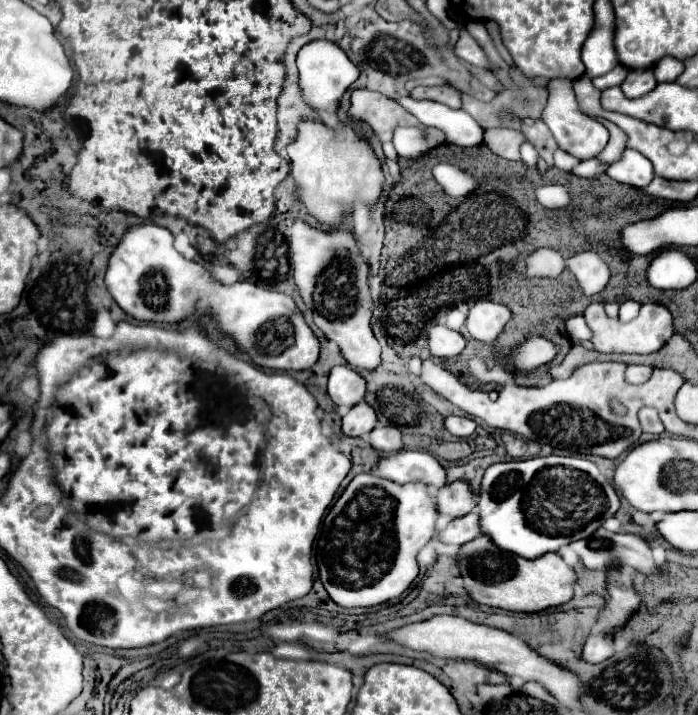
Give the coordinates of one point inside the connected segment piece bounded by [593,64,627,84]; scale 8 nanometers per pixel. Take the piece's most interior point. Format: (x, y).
(615, 76)

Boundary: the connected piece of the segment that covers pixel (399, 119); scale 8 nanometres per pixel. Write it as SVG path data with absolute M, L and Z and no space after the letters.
M367 88L355 90L351 96L349 120L367 124L381 142L393 138L393 128L397 126L419 126L417 118L411 116L397 100L383 96L381 92L371 92Z

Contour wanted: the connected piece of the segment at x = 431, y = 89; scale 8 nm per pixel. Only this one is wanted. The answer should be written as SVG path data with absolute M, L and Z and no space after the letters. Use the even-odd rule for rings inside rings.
M445 84L445 86L419 86L411 90L413 98L427 98L427 100L437 100L443 102L451 108L461 108L461 94L457 88Z

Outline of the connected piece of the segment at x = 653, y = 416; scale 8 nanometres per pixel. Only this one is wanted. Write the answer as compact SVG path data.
M641 408L639 410L639 420L641 420L643 432L651 432L651 434L661 434L663 432L663 424L661 424L655 408Z

